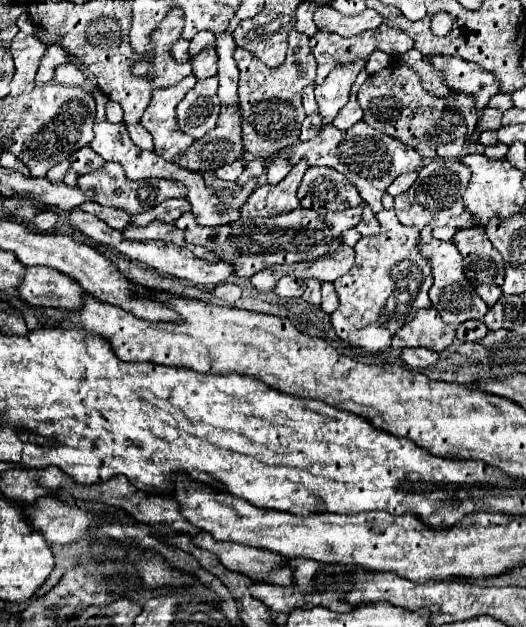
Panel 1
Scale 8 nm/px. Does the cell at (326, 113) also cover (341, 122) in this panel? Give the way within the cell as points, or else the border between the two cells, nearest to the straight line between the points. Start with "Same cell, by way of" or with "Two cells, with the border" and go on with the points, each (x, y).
Two cells, with the border (332, 123), (337, 117), (339, 110), (349, 101), (350, 89), (355, 78), (357, 78), (357, 74), (364, 69)

